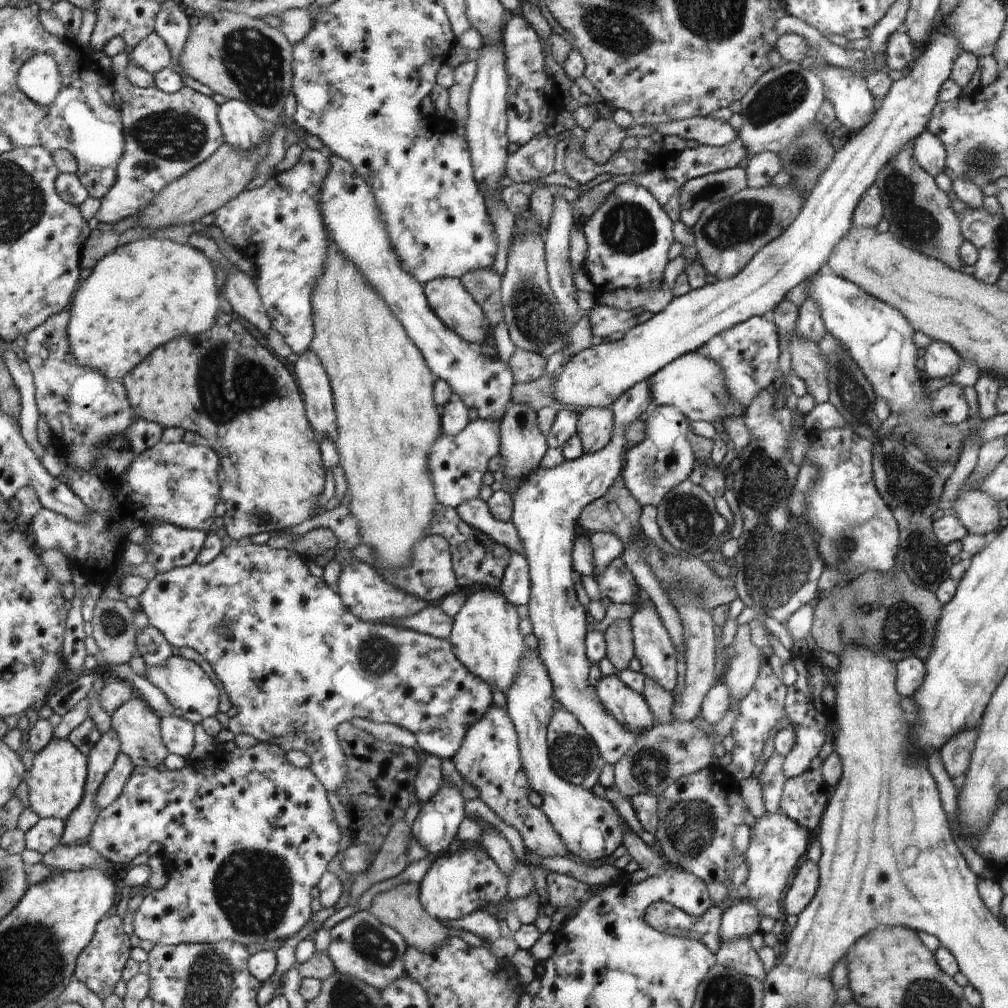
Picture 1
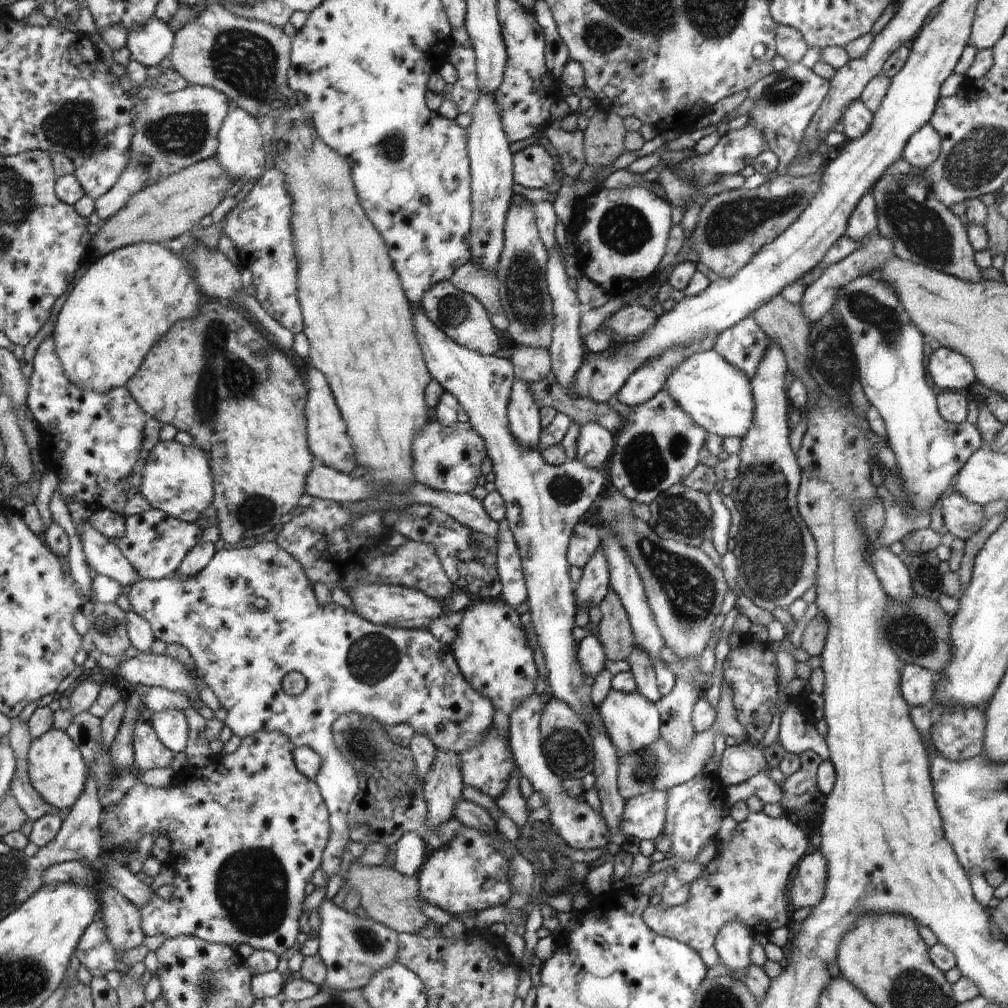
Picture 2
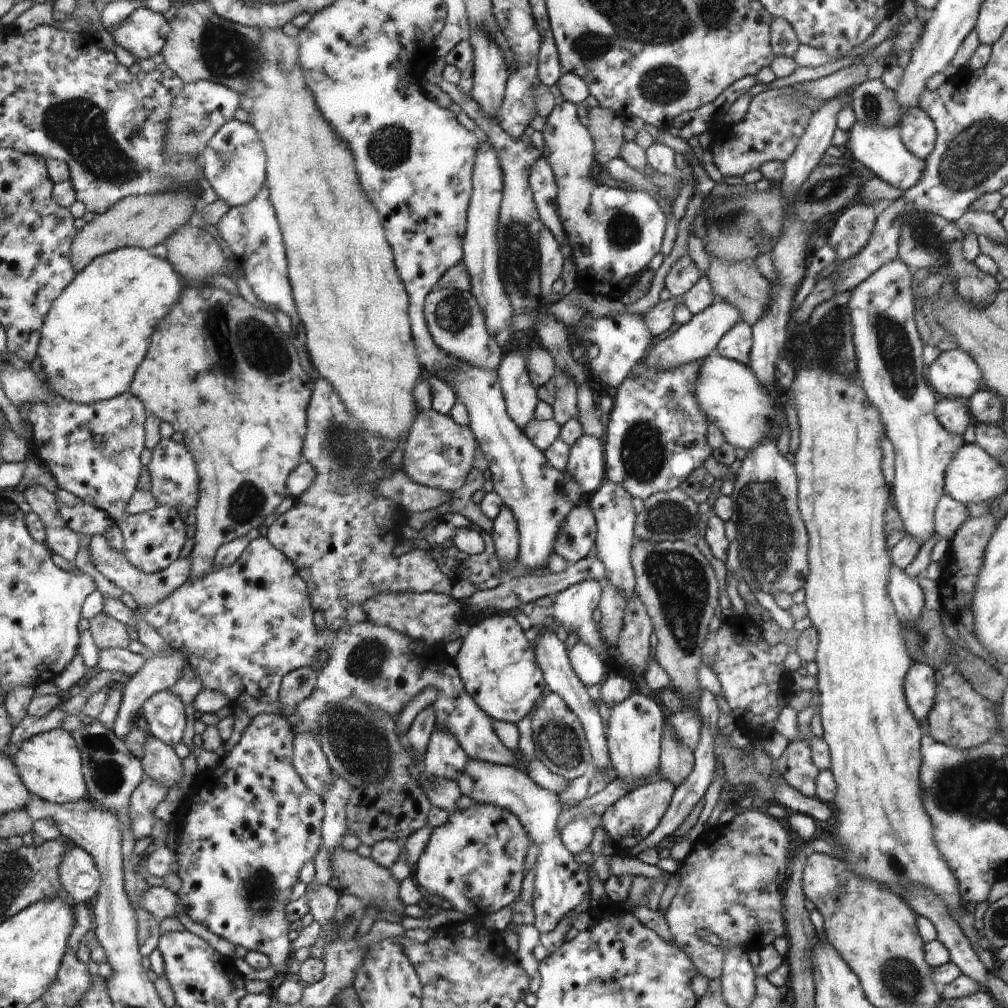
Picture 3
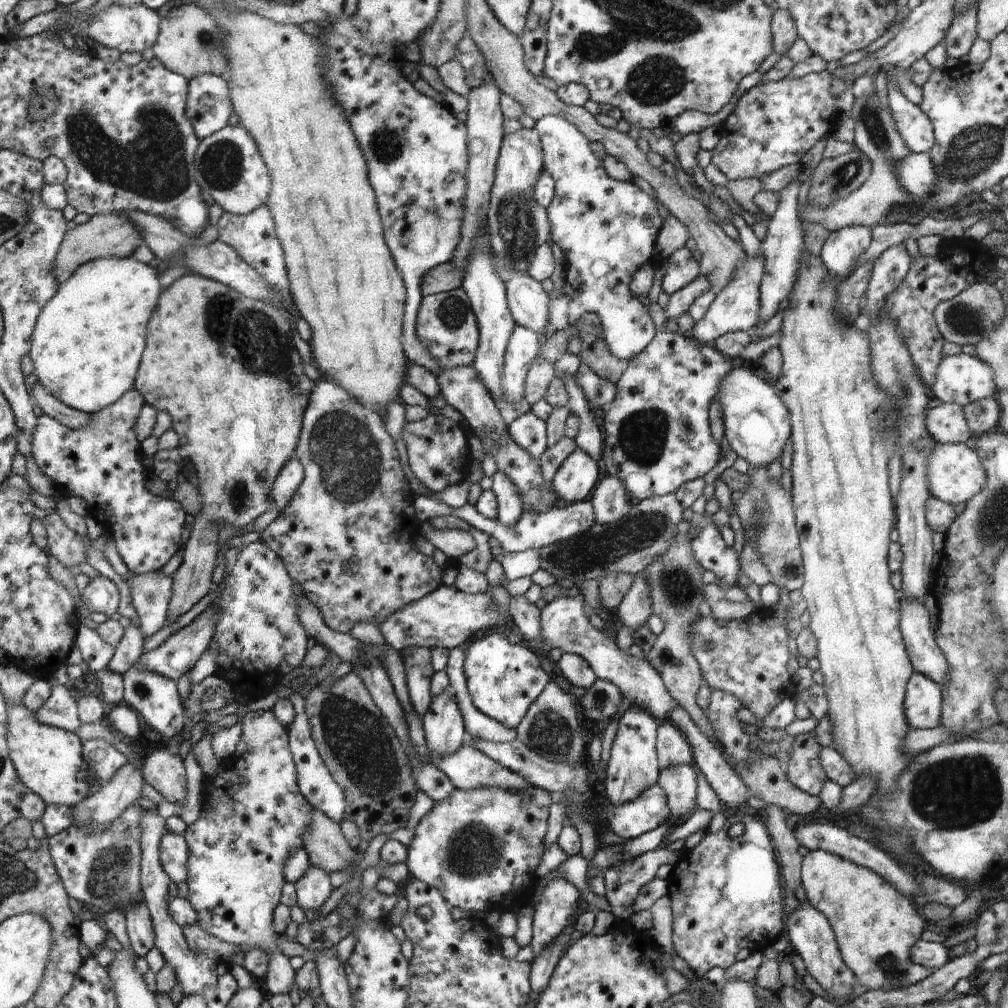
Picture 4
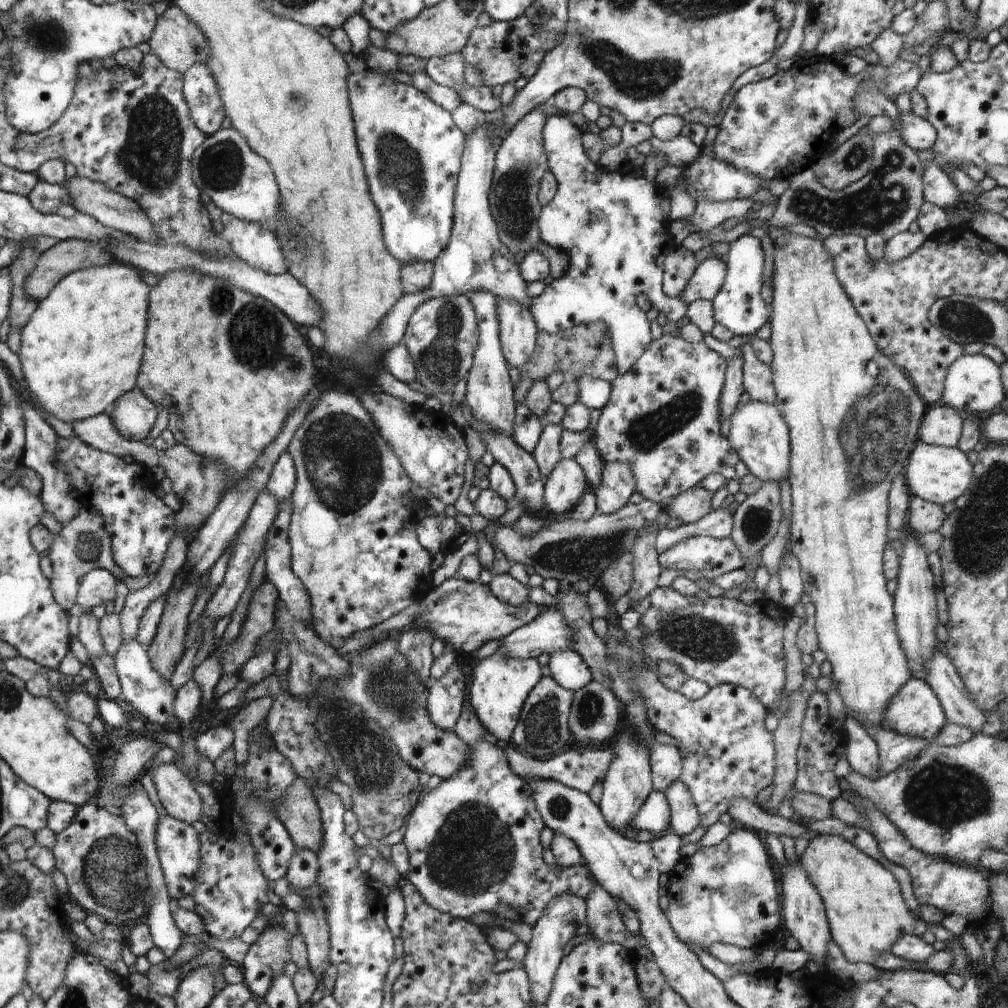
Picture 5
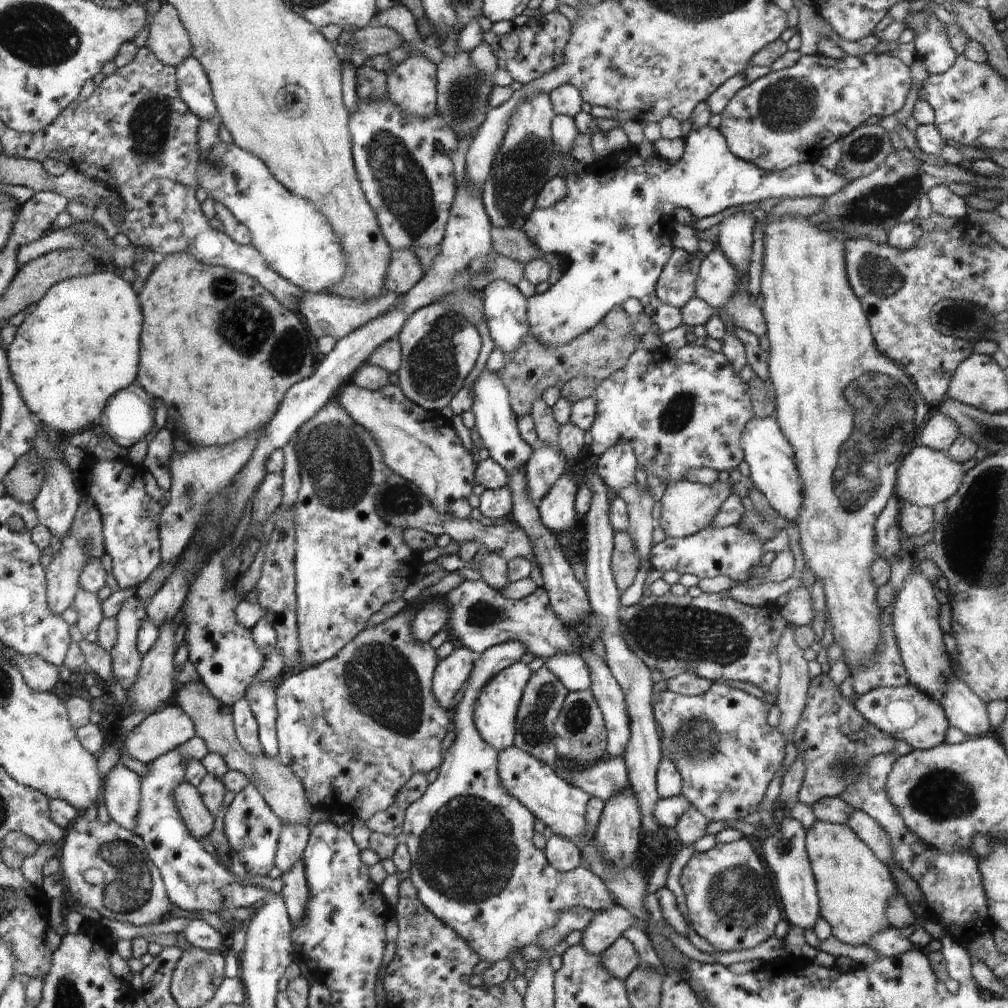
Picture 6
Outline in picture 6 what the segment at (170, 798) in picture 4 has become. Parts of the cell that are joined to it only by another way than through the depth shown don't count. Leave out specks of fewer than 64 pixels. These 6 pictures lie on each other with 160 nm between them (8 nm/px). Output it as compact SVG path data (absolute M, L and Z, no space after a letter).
M186 782L180 784L175 791L174 804L196 840L201 841L212 832L214 818L203 804L202 794L194 785Z

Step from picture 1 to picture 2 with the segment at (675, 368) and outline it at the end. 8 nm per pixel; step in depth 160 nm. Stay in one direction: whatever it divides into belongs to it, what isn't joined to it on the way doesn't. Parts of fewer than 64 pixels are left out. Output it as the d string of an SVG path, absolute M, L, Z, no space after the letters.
M714 350L695 354L683 362L668 377L664 389L671 393L684 412L703 426L708 434L743 439L752 428L754 400L750 379L745 372L731 365Z

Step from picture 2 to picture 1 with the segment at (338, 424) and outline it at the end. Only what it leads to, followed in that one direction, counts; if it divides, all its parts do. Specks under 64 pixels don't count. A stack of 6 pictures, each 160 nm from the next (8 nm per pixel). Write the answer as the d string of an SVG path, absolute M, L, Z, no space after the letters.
M310 348L293 363L296 380L306 397L308 420L322 439L335 442L338 428L334 390L319 356Z

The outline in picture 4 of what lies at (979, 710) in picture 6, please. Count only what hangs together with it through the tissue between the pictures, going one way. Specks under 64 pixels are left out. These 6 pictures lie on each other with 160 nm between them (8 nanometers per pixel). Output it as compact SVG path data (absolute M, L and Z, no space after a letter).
M905 598L902 605L903 620L900 629L906 642L912 665L916 672L934 680L940 688L951 676L947 658L935 641L930 612L922 601L910 601Z

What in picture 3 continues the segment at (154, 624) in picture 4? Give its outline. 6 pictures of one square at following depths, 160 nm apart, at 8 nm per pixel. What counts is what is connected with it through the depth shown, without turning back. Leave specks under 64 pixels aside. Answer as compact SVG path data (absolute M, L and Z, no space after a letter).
M96 535L92 538L91 554L93 556L94 564L106 578L114 582L116 586L122 588L125 592L129 592L133 595L133 598L137 602L139 607L152 608L157 604L160 604L170 593L174 592L177 588L180 588L189 579L189 570L191 565L191 556L187 558L180 558L176 560L170 567L164 568L163 571L149 573L145 570L140 570L137 566L134 566L129 558L125 555L124 551L116 552L112 550L108 538L104 535Z

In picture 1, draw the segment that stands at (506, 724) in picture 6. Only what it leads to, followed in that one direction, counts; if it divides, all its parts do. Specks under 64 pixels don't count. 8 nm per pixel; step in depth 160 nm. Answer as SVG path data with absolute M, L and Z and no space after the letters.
M477 587L467 592L466 602L453 618L449 640L460 662L506 696L519 674L519 664L526 655L526 644L518 632L516 608L499 590Z

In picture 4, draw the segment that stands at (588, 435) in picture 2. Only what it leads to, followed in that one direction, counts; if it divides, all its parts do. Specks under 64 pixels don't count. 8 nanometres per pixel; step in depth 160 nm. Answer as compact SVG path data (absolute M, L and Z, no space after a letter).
M579 447L564 460L551 484L560 500L576 503L587 500L598 486L599 467L584 449Z

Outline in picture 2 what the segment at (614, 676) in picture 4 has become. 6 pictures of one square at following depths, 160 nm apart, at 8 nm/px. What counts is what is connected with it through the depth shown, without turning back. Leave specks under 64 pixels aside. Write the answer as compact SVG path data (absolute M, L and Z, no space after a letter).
M600 544L583 566L582 578L577 582L575 600L579 602L579 607L589 610L594 606L600 606L611 589L610 581L610 565L607 563L606 552Z

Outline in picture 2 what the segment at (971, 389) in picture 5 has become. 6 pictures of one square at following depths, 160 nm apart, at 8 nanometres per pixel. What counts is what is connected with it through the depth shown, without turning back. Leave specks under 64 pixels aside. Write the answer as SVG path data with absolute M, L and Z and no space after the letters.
M940 347L928 359L928 372L937 388L945 390L964 390L974 384L974 366L955 350Z

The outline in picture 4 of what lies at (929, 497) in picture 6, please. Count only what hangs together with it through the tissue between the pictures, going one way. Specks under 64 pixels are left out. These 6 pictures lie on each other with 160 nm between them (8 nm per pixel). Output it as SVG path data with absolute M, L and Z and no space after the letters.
M959 443L936 444L934 452L928 459L928 480L930 480L931 497L935 497L952 506L966 504L979 494L987 483L986 470L975 450Z

